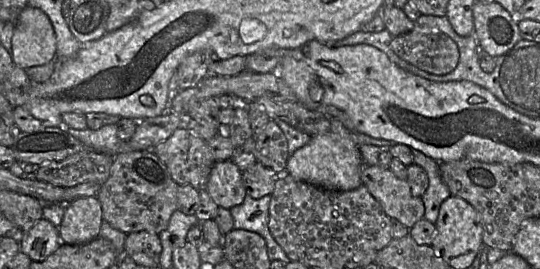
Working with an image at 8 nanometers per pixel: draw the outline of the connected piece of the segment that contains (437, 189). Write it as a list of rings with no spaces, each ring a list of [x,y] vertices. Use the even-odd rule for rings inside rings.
[[[412,149],[412,154],[413,162],[424,168],[429,179],[428,188],[421,196],[425,207],[423,219],[435,223],[441,204],[451,194],[441,177],[439,162],[414,149]]]

